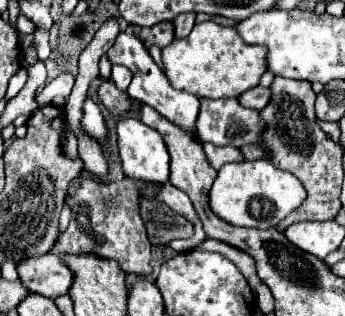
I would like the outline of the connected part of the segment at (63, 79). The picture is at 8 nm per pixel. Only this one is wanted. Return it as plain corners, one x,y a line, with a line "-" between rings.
59,74
51,84
47,84
41,92
35,94
35,102
39,106
45,106
45,104
51,104
51,100
55,96
63,96
63,98
69,98
71,94
71,88
73,88
73,82
75,78
71,74

